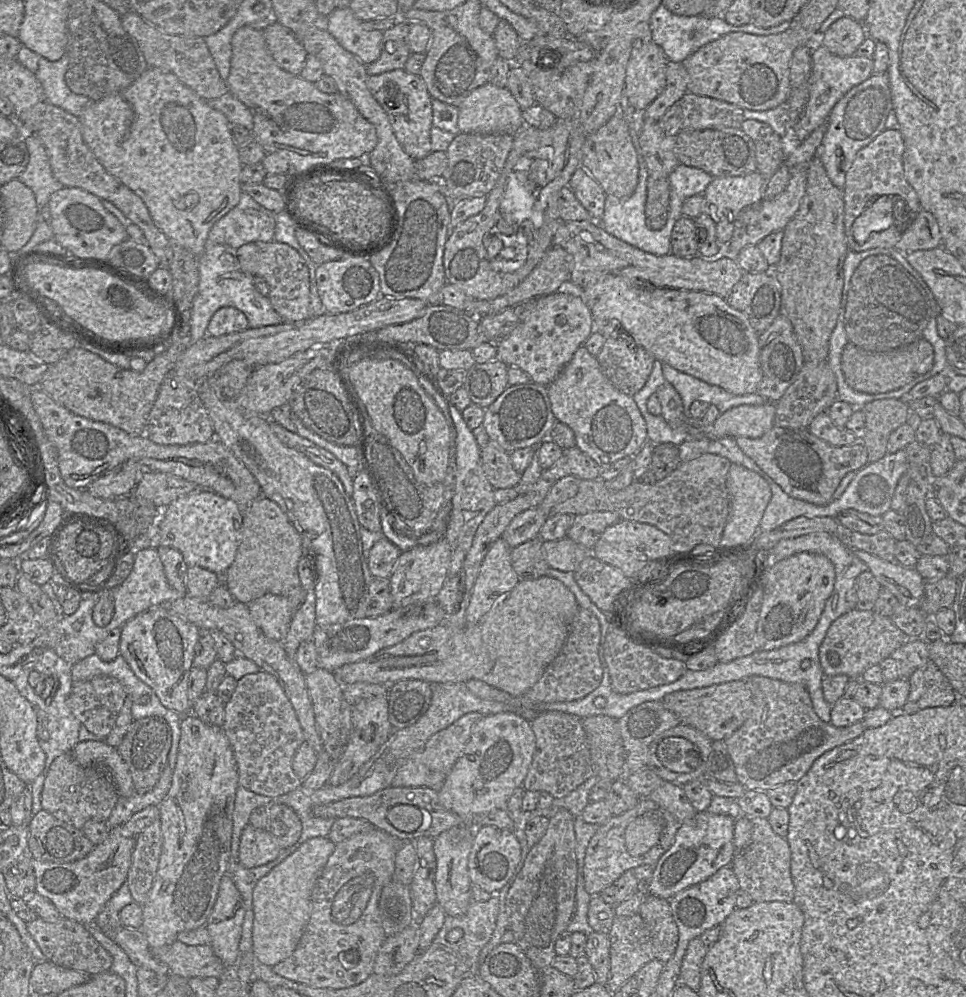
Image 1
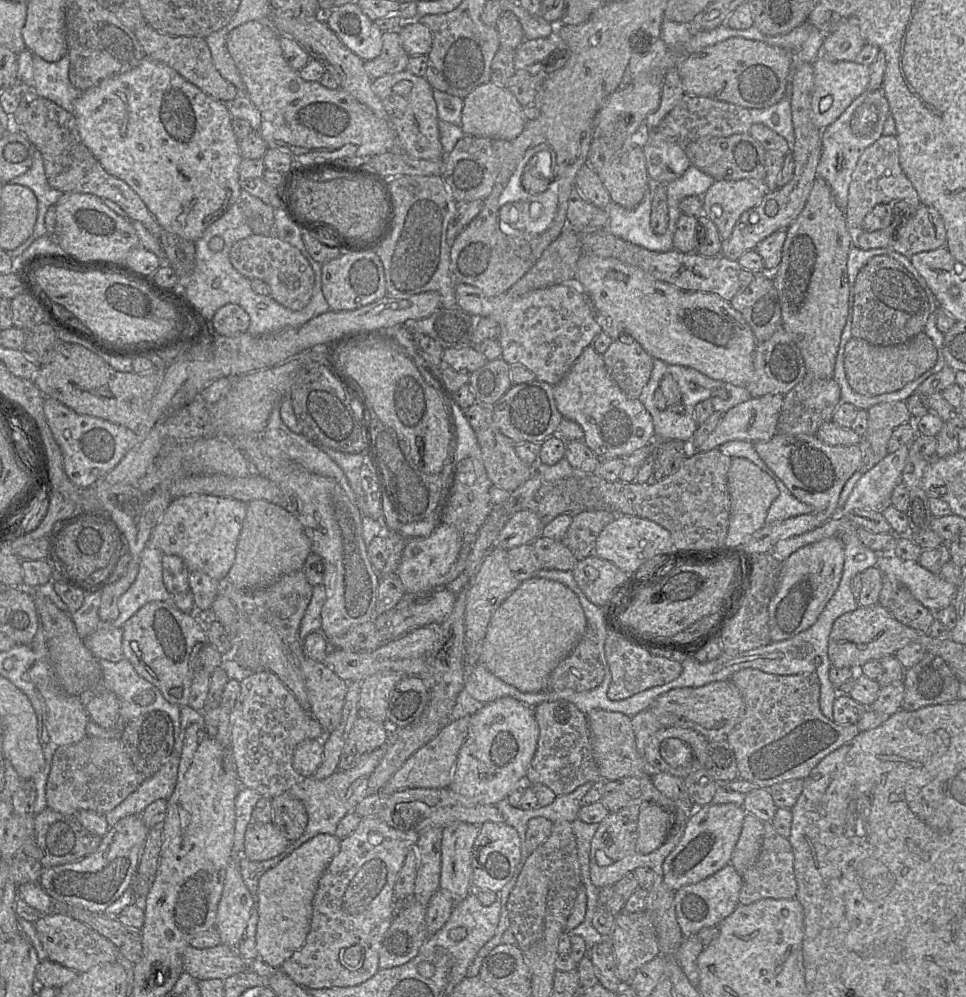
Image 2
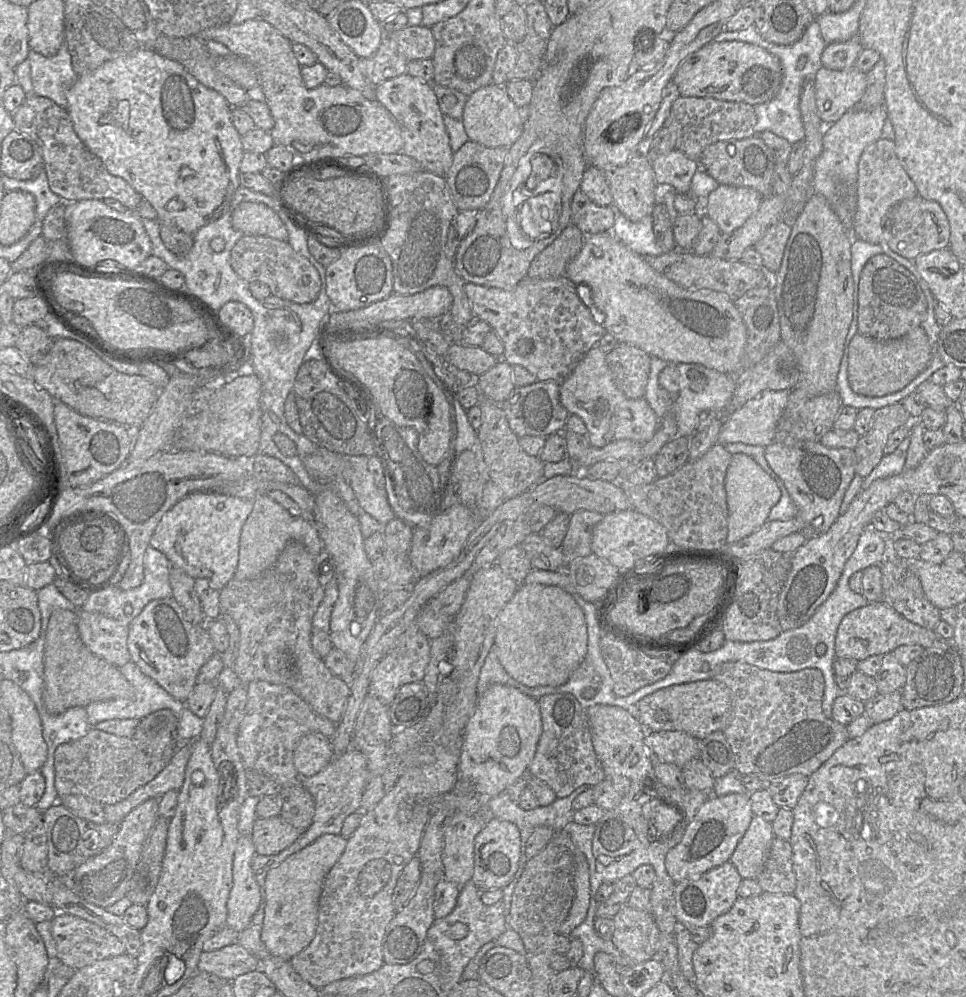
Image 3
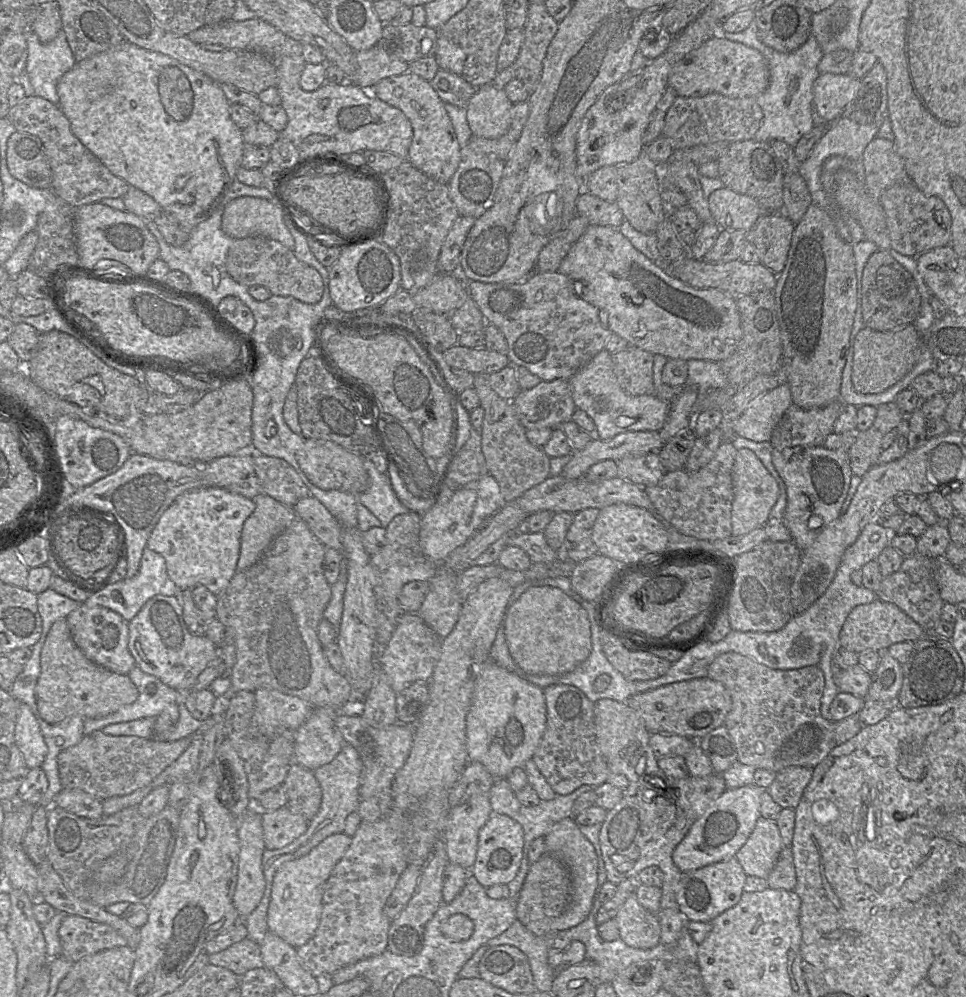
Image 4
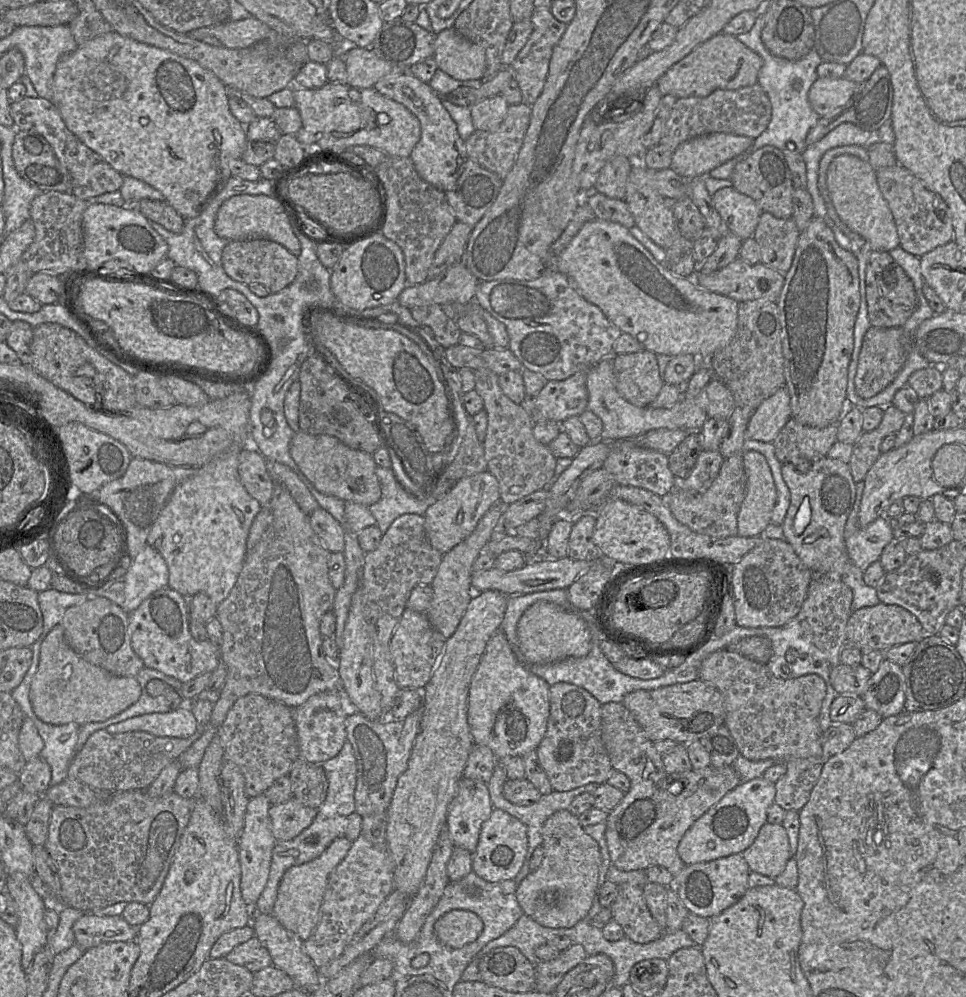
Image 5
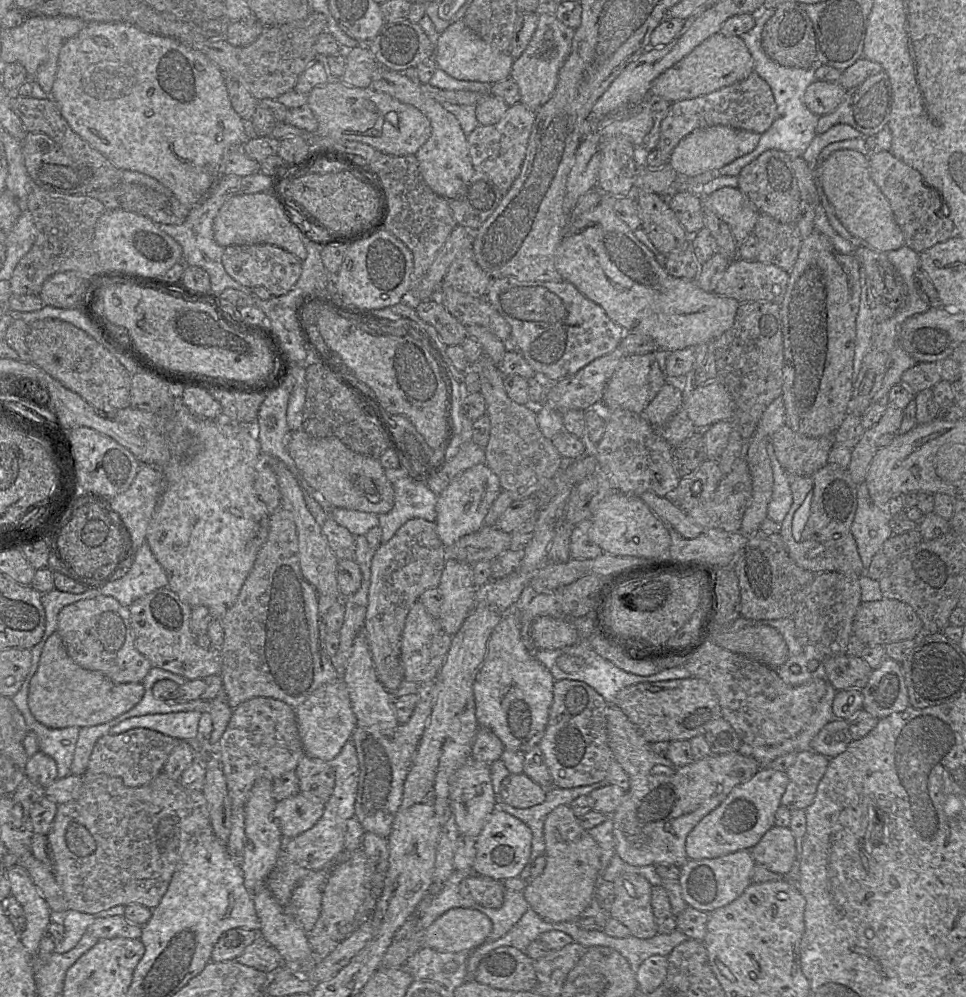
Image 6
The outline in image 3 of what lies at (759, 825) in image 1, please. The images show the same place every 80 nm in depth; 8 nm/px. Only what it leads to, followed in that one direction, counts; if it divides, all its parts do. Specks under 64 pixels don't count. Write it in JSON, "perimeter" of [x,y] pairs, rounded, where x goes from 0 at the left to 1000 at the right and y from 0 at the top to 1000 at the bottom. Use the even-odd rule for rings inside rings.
{"perimeter":[[[801,840],[788,876],[783,883],[791,895],[820,897],[824,891],[821,855],[817,844]]]}

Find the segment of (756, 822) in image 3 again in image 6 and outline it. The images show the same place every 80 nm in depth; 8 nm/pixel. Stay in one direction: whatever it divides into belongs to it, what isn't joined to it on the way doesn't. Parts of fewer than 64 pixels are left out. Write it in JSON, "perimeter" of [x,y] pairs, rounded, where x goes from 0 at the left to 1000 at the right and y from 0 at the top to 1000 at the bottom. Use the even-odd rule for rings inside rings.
{"perimeter":[[[800,828],[776,853],[782,866],[798,875],[815,877],[824,861],[824,846],[817,829]]]}

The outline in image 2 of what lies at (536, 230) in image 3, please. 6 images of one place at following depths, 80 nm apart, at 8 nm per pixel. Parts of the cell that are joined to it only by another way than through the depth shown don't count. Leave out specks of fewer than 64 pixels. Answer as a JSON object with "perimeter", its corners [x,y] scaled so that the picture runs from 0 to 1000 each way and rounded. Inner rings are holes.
{"perimeter":[[[577,179],[568,186],[569,192],[564,195],[556,195],[555,198],[550,199],[545,203],[531,204],[531,208],[534,210],[531,212],[530,224],[525,226],[518,222],[519,232],[525,236],[525,238],[539,237],[546,243],[547,246],[555,237],[558,237],[565,233],[572,223],[578,210],[578,197],[577,190],[578,181]]]}

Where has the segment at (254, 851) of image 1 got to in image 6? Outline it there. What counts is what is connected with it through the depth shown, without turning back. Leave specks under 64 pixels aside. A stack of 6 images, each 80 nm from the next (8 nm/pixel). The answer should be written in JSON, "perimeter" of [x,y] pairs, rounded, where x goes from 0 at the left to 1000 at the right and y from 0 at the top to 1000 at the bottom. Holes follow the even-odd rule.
{"perimeter":[[[313,795],[287,804],[284,820],[294,842],[302,842],[322,831],[333,819],[336,805],[326,804]]]}

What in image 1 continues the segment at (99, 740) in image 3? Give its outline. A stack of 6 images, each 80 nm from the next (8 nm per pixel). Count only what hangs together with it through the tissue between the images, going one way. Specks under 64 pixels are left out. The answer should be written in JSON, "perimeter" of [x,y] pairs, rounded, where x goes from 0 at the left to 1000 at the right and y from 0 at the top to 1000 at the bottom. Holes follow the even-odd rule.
{"perimeter":[[[72,755],[54,764],[42,795],[42,808],[58,821],[85,831],[92,822],[111,824],[124,798],[113,777],[98,769],[86,769]]]}

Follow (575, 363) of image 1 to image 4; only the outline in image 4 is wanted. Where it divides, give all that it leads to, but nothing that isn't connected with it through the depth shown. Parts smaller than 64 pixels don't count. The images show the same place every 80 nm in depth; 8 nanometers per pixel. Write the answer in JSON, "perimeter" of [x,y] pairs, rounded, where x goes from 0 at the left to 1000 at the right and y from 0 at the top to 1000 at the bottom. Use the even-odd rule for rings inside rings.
{"perimeter":[[[626,350],[604,366],[588,380],[588,383],[596,409],[607,413],[615,422],[618,429],[618,440],[627,442],[649,433],[682,433],[690,420],[694,403],[683,400],[678,395],[654,397],[643,389],[635,371],[633,354]]]}

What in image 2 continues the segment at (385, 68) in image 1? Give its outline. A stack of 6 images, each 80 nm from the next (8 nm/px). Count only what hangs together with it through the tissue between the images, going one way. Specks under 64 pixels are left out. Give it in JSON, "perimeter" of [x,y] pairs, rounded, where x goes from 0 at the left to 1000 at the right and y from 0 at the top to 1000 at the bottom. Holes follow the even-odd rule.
{"perimeter":[[[413,31],[396,32],[394,53],[390,58],[377,62],[378,70],[387,80],[420,70],[423,58],[415,44]]]}

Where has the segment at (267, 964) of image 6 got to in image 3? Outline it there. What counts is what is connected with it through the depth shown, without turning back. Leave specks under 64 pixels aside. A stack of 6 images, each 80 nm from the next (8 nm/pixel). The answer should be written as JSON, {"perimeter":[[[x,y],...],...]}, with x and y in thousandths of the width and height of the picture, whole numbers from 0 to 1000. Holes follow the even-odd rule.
{"perimeter":[[[246,945],[218,955],[209,955],[204,974],[214,975],[231,984],[268,972],[268,962]]]}

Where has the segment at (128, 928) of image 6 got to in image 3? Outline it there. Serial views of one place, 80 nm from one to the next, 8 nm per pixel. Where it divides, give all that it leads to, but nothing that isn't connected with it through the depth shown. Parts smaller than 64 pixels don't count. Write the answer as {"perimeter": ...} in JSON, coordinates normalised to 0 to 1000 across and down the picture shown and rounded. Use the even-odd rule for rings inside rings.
{"perimeter":[[[59,916],[53,923],[53,938],[58,948],[58,962],[76,973],[129,956],[129,951],[124,943],[110,932],[67,916]]]}

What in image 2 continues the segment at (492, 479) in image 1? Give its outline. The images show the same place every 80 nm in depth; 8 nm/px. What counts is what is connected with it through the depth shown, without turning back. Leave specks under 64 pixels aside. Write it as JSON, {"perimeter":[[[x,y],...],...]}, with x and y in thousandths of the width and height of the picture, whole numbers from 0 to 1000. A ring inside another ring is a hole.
{"perimeter":[[[509,423],[494,431],[493,436],[504,476],[511,487],[531,493],[549,480],[556,472],[556,467],[547,467],[535,457],[533,453],[534,445],[520,435]]]}

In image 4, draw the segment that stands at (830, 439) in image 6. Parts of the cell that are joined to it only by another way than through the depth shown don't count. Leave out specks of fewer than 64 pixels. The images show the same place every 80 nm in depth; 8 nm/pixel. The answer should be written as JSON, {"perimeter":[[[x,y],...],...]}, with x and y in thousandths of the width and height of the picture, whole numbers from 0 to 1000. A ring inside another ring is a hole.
{"perimeter":[[[869,401],[836,411],[820,404],[799,433],[800,449],[810,452],[852,447],[855,438],[863,433],[871,408]]]}

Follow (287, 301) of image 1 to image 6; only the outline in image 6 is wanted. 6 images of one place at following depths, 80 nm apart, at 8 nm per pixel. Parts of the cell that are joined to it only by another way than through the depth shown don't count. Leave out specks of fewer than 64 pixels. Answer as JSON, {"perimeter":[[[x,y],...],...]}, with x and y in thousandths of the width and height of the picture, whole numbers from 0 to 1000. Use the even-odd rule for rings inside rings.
{"perimeter":[[[281,245],[240,246],[232,249],[230,256],[230,266],[240,280],[258,289],[271,287],[282,297],[294,296],[303,289],[313,273],[312,264],[300,253]]]}

